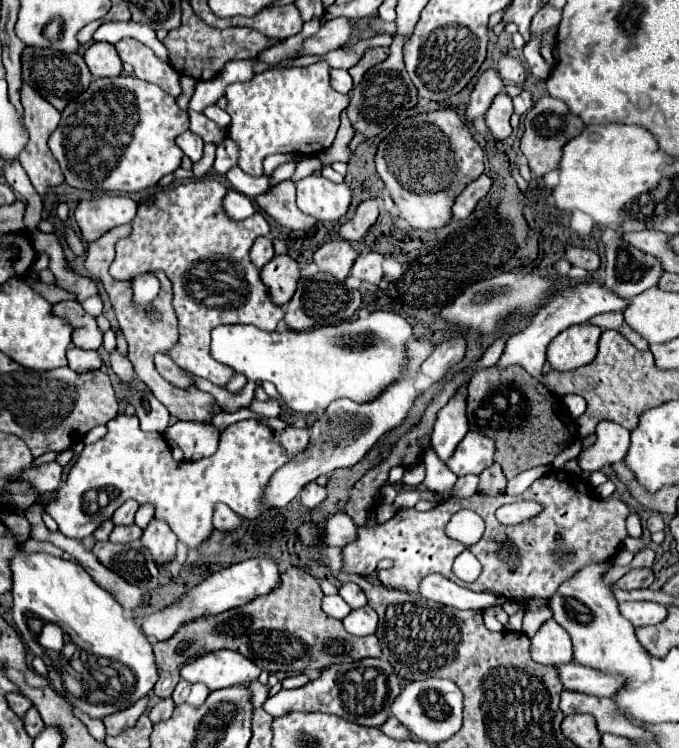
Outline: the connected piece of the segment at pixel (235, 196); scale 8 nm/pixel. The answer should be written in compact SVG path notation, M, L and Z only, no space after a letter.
M230 190L228 196L224 198L224 210L234 220L244 220L244 218L248 218L248 216L252 216L256 212L256 206L248 196L242 196L240 192Z

